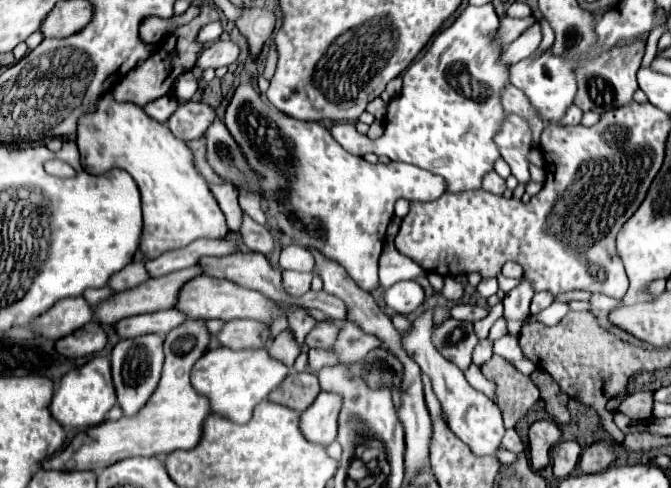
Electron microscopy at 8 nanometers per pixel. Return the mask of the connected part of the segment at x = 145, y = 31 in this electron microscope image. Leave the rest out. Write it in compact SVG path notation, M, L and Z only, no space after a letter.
M191 5L182 15L173 16L170 19L160 19L160 17L144 17L140 23L139 36L144 43L158 43L166 35L172 33L172 29L189 23L200 13L200 6Z

